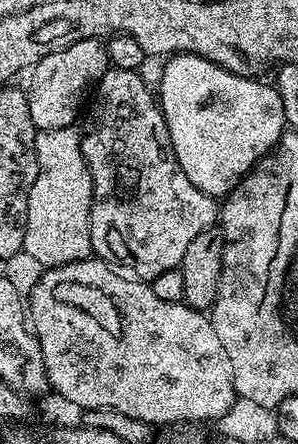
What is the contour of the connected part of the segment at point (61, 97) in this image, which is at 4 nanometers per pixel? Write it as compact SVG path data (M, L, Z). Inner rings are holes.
M98 39L78 41L58 53L42 57L42 61L31 68L32 80L26 84L30 117L37 129L49 131L73 126L77 122L76 110L84 99L84 90L99 83L109 66L108 48Z

